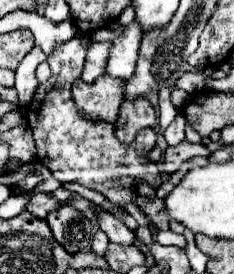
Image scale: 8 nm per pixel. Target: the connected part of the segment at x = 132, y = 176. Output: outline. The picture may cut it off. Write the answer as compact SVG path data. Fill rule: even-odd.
M79 38L55 46L53 54L47 60L53 78L37 86L37 94L27 106L25 118L35 138L39 162L45 164L59 182L77 182L81 186L97 190L109 202L125 210L125 204L137 198L137 186L141 182L149 184L155 190L159 188L159 184L163 184L159 166L153 164L153 168L147 168L147 164L151 164L147 152L153 150L157 134L155 130L145 128L131 144L123 144L117 140L115 126L111 122L89 120L77 110L71 98L71 86L73 80L81 76L85 54L87 42Z

